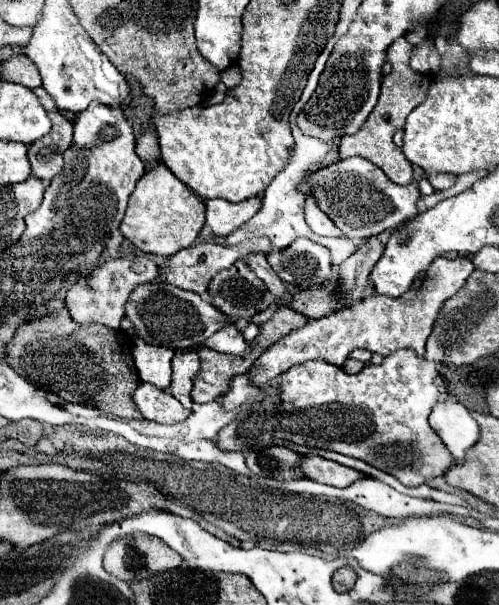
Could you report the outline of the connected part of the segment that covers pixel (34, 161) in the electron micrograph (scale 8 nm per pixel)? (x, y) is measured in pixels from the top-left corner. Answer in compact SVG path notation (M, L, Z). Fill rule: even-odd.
M58 110L48 112L52 120L52 130L44 138L36 140L28 148L28 160L32 166L32 176L40 178L44 184L50 184L56 174L60 174L64 160L64 150L72 144L72 122L62 116Z

